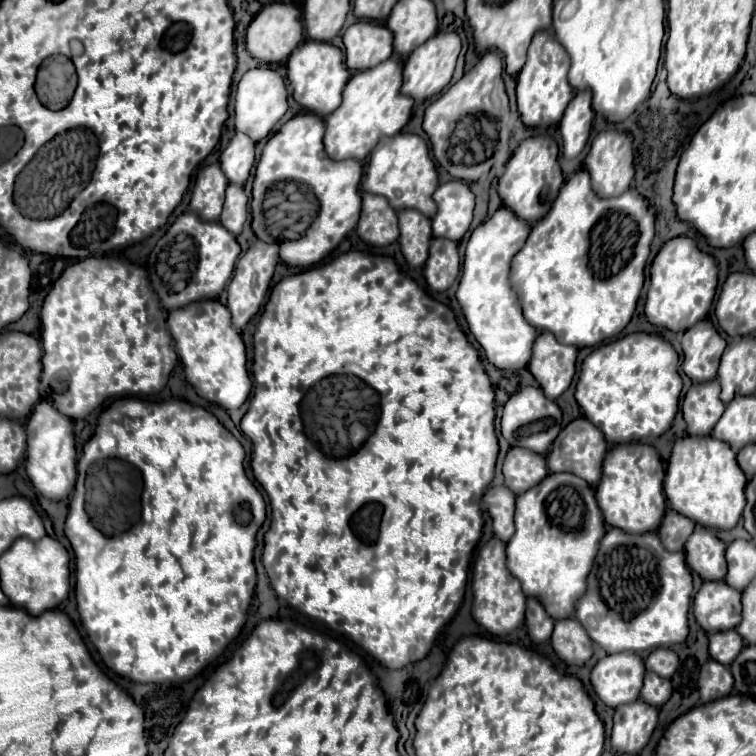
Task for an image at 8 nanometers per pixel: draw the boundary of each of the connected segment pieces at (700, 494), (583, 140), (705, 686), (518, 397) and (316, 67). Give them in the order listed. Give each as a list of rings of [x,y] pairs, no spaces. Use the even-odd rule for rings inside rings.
[[[684,437],[674,443],[664,493],[676,513],[692,519],[700,527],[728,531],[742,519],[742,511],[746,507],[744,487],[746,477],[740,473],[736,453],[728,449],[724,441],[716,441],[714,437]]]
[[[576,93],[564,121],[560,121],[560,133],[564,141],[564,157],[574,159],[582,153],[592,131],[592,105],[588,105],[588,93]]]
[[[718,661],[704,663],[698,677],[698,689],[702,703],[710,703],[730,695],[734,689],[734,681],[728,667],[720,665]]]
[[[526,387],[526,389],[514,393],[508,399],[508,403],[504,405],[502,435],[506,441],[512,443],[512,437],[516,435],[518,429],[522,429],[534,421],[542,421],[542,419],[552,419],[554,427],[544,433],[538,433],[540,437],[532,437],[528,443],[528,449],[534,449],[540,455],[548,451],[550,441],[554,441],[562,429],[562,411],[554,401],[548,401],[548,397],[544,397],[542,389]],[[534,443],[538,443],[538,445],[534,445]]]
[[[304,41],[304,45],[300,45],[300,49],[296,49],[296,53],[292,53],[286,67],[288,67],[288,81],[292,85],[292,97],[308,113],[314,113],[324,119],[340,107],[342,91],[352,75],[344,63],[342,51],[338,47],[334,47],[332,43]]]

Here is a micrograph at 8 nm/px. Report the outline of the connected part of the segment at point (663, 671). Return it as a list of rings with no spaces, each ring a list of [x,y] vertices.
[[[656,649],[646,659],[646,671],[670,679],[678,669],[678,655],[672,649]]]

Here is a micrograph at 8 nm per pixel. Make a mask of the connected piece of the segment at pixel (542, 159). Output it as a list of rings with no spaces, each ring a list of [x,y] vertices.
[[[538,135],[520,143],[520,147],[506,163],[506,171],[498,179],[496,191],[502,199],[502,205],[508,207],[518,219],[526,223],[538,223],[552,209],[552,203],[558,197],[562,185],[564,175],[558,165],[558,145],[552,137]]]

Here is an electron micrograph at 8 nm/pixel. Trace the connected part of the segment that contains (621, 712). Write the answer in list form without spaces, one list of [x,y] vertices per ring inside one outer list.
[[[634,701],[632,705],[620,705],[614,713],[614,727],[610,743],[616,753],[638,755],[650,741],[658,723],[658,709],[646,701]]]

